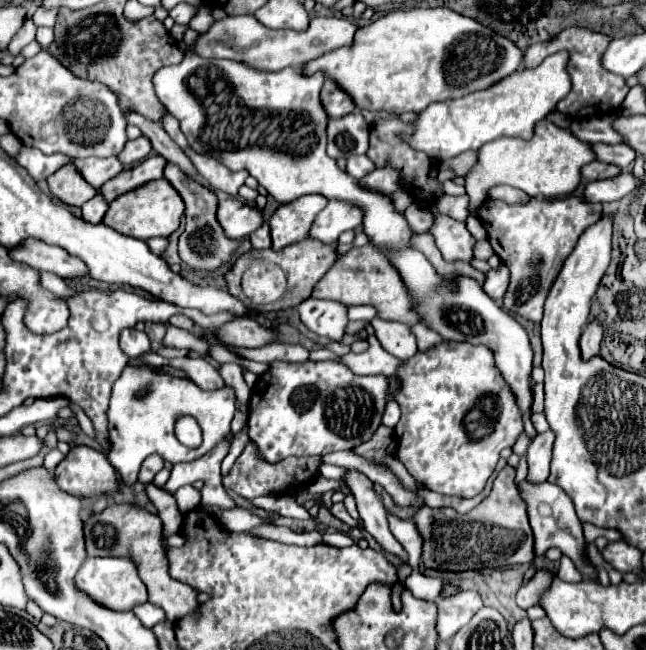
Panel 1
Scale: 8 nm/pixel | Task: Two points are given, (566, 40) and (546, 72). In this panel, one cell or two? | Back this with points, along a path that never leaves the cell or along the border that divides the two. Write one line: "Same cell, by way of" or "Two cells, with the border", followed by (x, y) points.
Two cells, with the border (523, 67), (536, 68), (548, 56), (562, 50), (568, 51), (569, 62), (567, 63), (567, 69), (570, 73), (572, 84)

